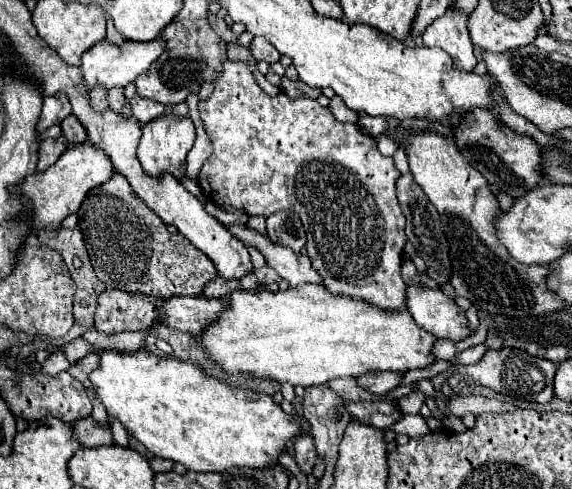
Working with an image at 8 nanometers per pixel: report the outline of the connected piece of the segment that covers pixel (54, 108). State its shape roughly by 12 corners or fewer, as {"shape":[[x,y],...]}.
{"shape":[[65,92],[45,96],[37,132],[71,114]]}

